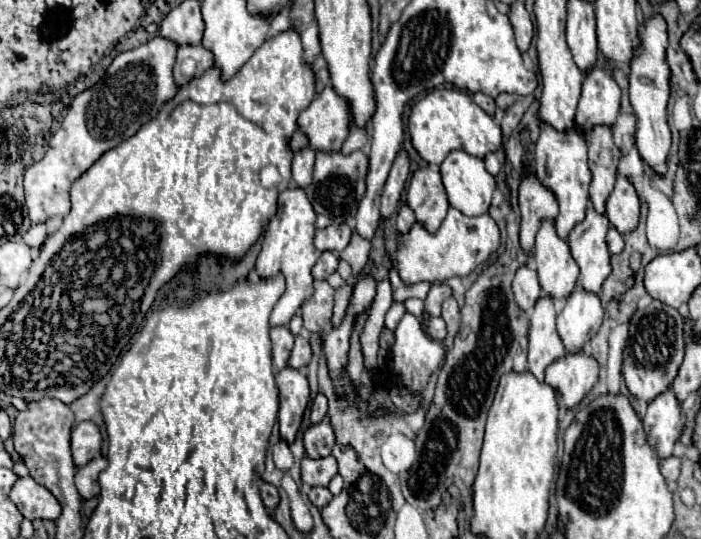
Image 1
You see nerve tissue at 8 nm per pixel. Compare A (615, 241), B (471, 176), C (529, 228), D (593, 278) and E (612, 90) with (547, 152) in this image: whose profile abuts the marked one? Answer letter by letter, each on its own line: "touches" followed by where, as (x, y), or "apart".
A: apart
B: apart
C: touches (550, 191)
D: touches (578, 222)
E: touches (581, 132)

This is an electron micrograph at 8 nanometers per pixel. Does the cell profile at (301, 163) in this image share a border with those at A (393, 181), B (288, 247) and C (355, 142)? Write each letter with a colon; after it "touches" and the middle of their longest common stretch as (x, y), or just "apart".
A: apart
B: touches (297, 185)
C: apart

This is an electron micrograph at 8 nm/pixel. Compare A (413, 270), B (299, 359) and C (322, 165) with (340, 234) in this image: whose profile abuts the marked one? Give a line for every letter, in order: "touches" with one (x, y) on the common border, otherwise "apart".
A: apart
B: apart
C: touches (342, 222)

